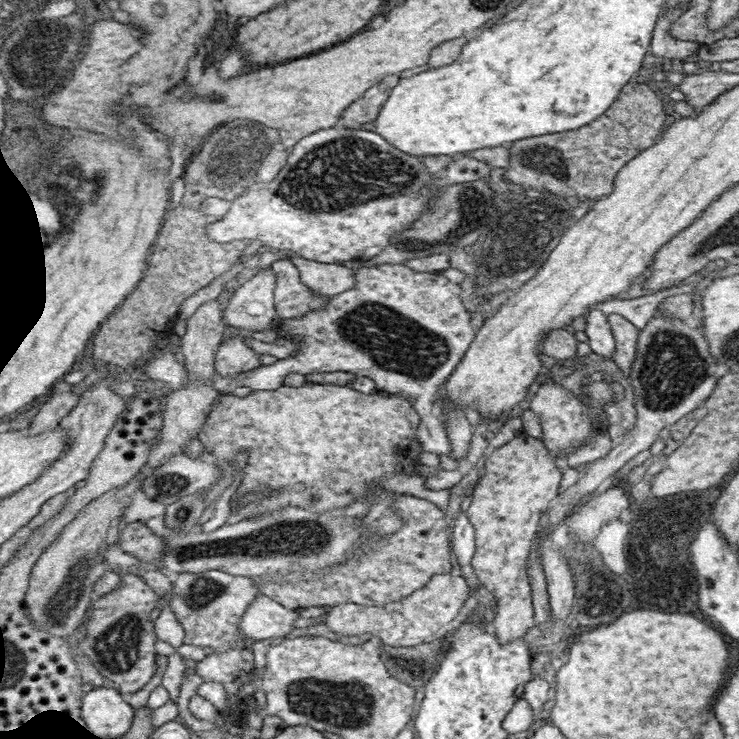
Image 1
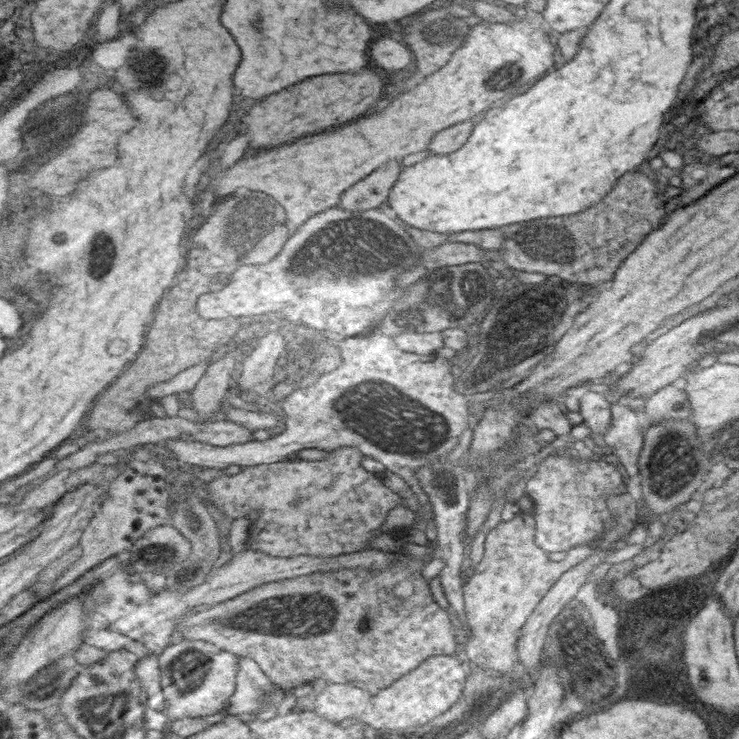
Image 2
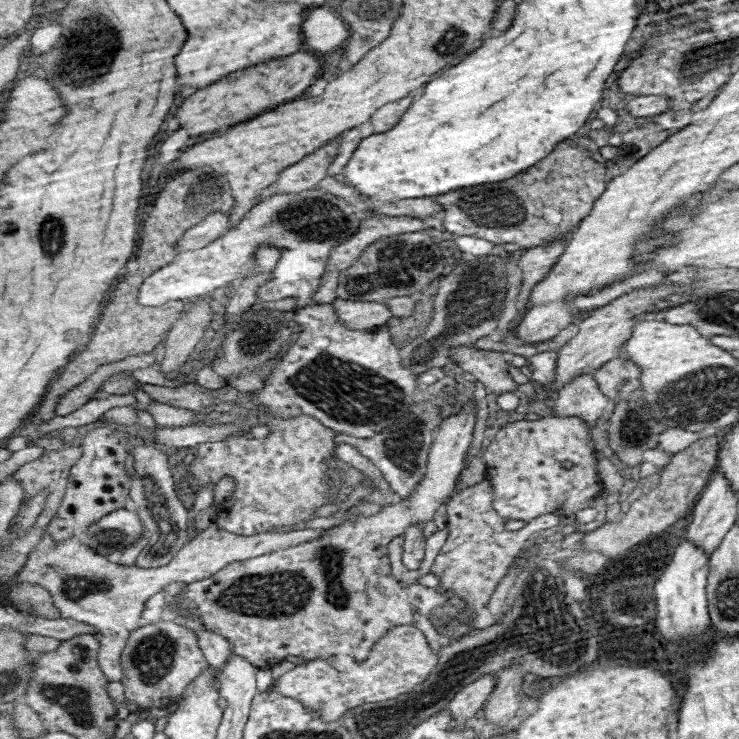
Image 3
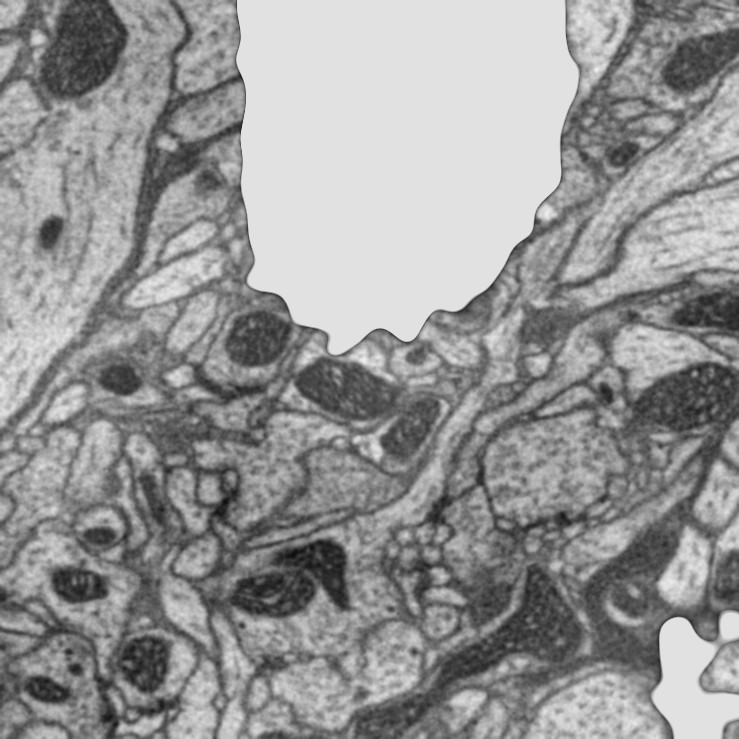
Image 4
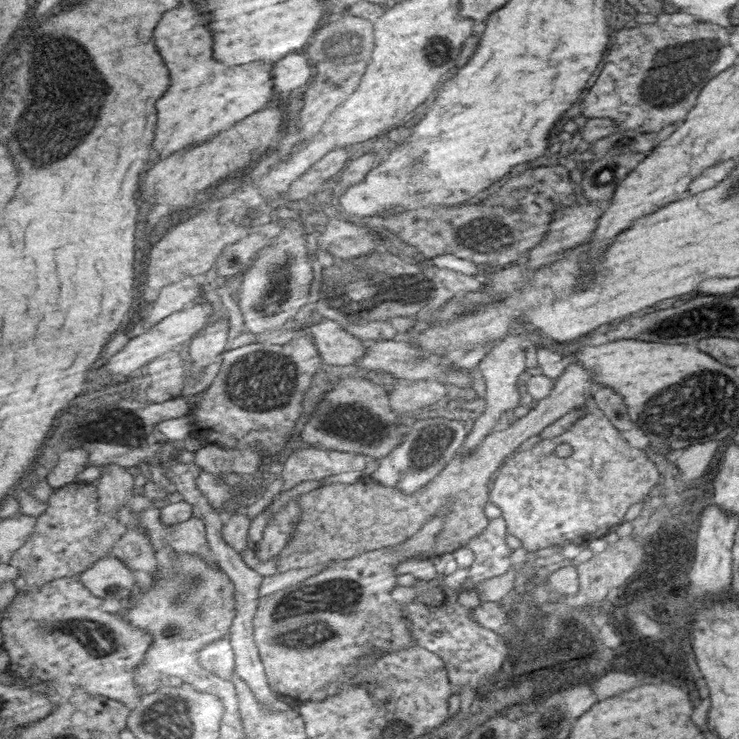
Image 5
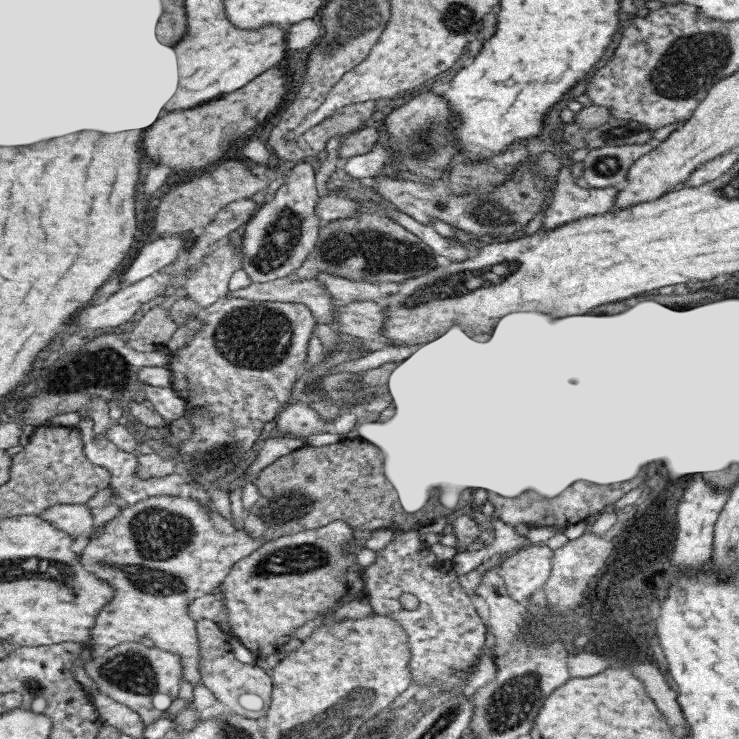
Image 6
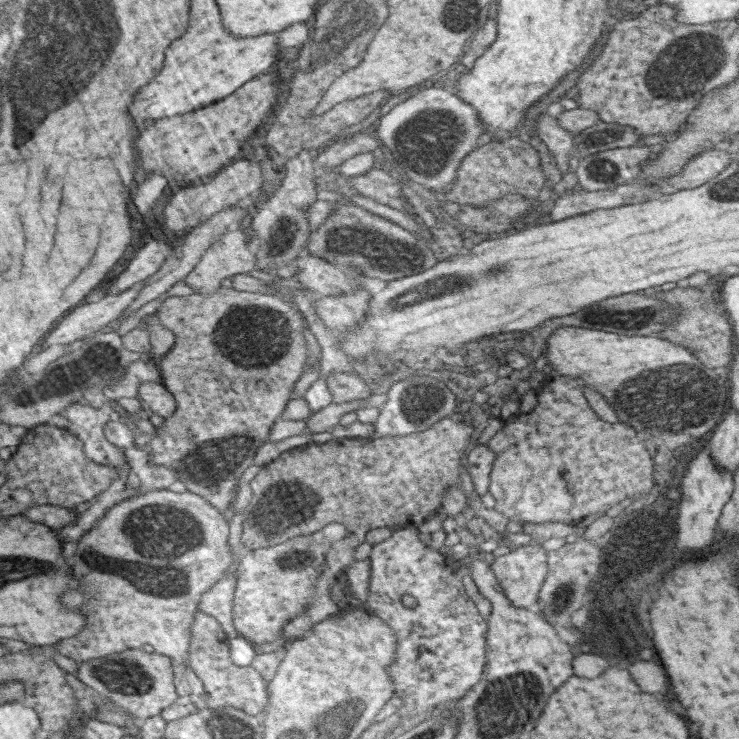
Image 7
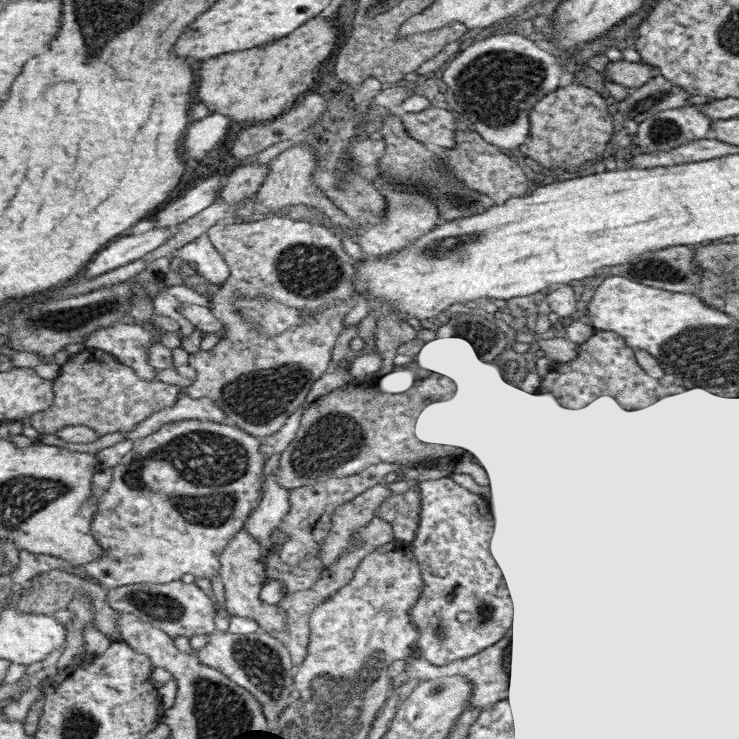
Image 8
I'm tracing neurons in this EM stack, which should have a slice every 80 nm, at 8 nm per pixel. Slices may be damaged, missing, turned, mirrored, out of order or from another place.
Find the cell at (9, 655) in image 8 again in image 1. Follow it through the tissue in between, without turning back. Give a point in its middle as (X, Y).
(109, 715)

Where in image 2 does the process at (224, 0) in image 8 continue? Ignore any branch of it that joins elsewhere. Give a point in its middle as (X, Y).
(286, 34)

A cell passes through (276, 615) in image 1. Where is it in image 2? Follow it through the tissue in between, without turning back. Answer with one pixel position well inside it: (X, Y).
(254, 686)

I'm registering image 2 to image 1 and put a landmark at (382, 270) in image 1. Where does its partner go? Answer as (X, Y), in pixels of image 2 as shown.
(386, 350)

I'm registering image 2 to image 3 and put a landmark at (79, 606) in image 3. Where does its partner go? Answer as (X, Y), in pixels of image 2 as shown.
(109, 619)

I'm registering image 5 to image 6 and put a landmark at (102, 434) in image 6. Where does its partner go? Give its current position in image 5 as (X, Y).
(116, 489)

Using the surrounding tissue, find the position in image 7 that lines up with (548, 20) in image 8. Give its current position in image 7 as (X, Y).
(477, 72)

